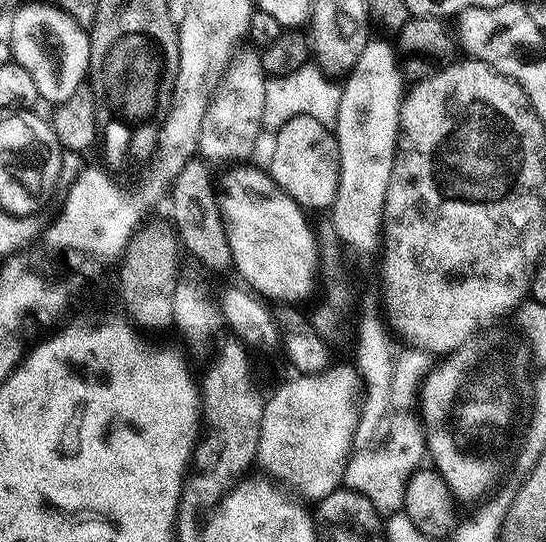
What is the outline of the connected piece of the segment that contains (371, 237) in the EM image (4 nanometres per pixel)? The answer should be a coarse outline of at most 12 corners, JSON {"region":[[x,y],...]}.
{"region":[[370,37],[344,76],[331,222],[378,250],[407,82]]}

